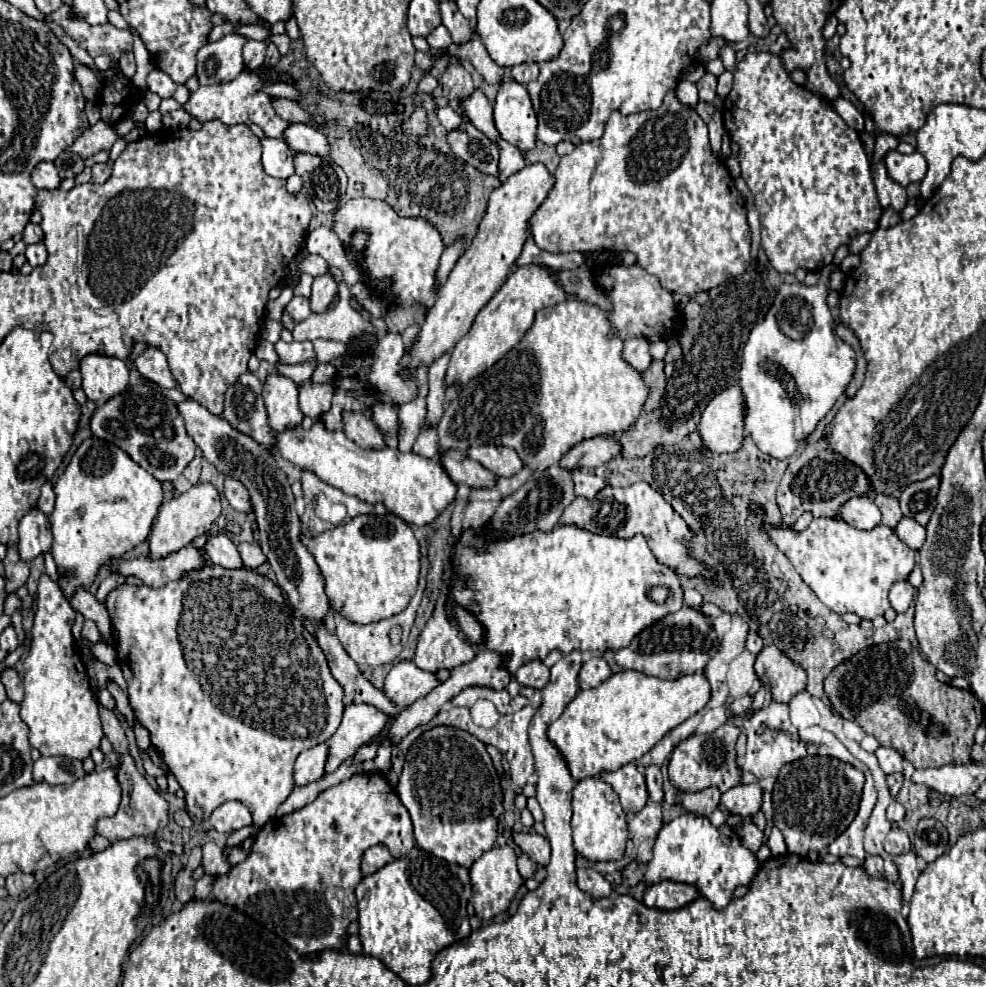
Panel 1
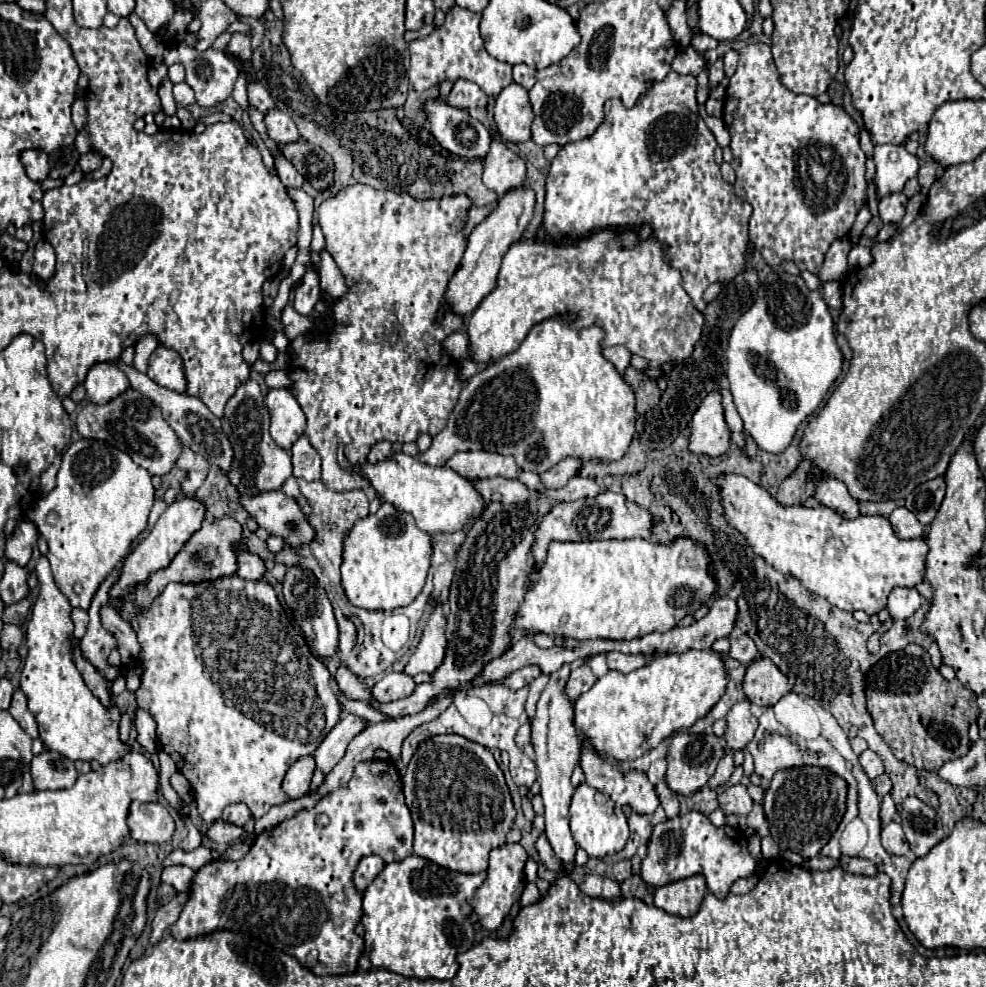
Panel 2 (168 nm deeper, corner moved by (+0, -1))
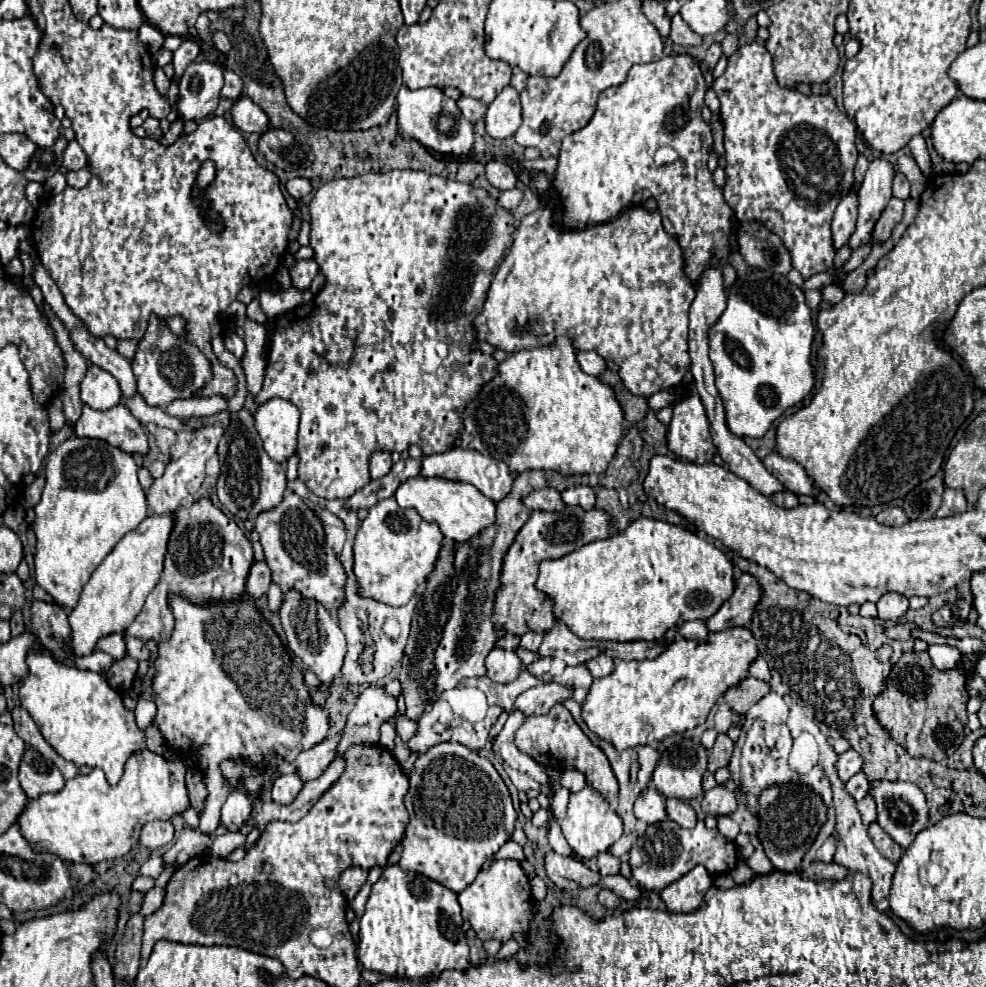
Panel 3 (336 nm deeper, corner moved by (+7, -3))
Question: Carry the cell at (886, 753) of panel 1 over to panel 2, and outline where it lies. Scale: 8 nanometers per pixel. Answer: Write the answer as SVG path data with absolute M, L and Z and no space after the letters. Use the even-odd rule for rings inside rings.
M865 750L865 752L859 756L859 762L861 762L861 766L863 766L863 770L867 772L869 778L877 778L877 776L881 776L881 774L885 772L881 758L879 758L873 750Z

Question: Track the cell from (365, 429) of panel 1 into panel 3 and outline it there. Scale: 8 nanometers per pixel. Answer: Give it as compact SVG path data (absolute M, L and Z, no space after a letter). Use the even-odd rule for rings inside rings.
M374 452L370 458L370 476L372 480L378 480L380 476L386 476L392 468L390 452Z

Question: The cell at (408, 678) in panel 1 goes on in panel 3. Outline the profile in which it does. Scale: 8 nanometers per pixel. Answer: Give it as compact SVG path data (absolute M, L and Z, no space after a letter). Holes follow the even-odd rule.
M366 688L352 712L348 714L342 730L336 754L342 754L352 744L378 744L380 726L396 712L396 700L390 698L384 688Z

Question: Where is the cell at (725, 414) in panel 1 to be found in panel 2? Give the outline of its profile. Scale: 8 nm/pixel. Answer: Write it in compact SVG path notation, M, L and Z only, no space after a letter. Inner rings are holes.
M711 392L705 396L701 406L691 418L691 438L689 450L695 454L721 456L731 446L731 432L727 430L727 422L723 418L723 398L719 392Z

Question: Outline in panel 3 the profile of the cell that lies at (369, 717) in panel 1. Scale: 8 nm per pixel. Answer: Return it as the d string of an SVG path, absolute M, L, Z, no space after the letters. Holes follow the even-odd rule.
M334 734L334 736L328 736L324 742L316 744L314 748L300 752L298 758L294 760L296 774L304 782L318 778L328 768L328 764L336 758L336 744L338 744L338 740L340 740L340 734Z

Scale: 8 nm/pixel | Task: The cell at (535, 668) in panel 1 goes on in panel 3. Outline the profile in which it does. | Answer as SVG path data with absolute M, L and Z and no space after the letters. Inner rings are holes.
M494 648L486 656L486 670L488 670L486 674L490 680L500 682L500 684L508 684L508 682L516 680L518 674L522 672L522 662L516 656L516 652Z

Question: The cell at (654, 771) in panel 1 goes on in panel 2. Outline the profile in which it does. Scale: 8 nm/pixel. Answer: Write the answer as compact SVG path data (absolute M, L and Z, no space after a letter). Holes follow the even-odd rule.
M661 780L657 786L655 786L655 792L661 800L661 808L665 810L667 818L675 818L677 812L679 812L679 800L677 800L677 794L667 786L665 780Z

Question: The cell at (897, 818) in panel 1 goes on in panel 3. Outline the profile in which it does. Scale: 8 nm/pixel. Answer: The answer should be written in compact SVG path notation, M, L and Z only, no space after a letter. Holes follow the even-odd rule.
M870 796L862 798L860 802L856 802L856 806L858 806L858 812L860 812L862 822L864 822L866 826L872 824L872 822L876 822L876 804L874 804L874 800L872 800Z

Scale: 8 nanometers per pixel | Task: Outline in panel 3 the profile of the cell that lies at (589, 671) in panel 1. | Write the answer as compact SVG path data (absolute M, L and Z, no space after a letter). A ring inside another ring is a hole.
M550 682L550 684L540 684L540 686L534 686L526 692L522 692L512 710L520 710L522 714L530 716L530 714L546 714L556 702L564 702L566 698L572 698L572 690L562 686L562 684L556 684L556 682Z

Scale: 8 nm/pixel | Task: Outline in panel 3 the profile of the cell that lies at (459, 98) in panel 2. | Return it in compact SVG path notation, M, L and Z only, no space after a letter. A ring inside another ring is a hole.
M462 96L462 98L458 100L458 108L462 110L464 118L470 120L472 124L476 124L478 120L482 120L484 114L486 114L486 108L482 108L482 102L480 102L480 100L466 98L466 96Z

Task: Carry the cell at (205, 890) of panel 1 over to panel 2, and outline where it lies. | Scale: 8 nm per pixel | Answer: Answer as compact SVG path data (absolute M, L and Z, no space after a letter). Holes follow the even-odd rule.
M181 892L181 894L177 894L169 904L165 904L165 906L161 906L161 908L157 910L155 920L153 920L153 932L151 932L151 936L149 936L149 942L151 942L151 944L159 942L159 940L167 934L169 926L173 926L173 924L179 920L179 914L181 914L183 906L187 904L187 900L189 900L189 892Z

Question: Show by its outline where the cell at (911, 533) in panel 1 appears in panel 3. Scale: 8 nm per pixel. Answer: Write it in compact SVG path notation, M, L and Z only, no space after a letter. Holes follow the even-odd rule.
M886 508L876 516L876 520L880 520L880 524L886 524L886 526L902 526L908 518L902 508Z

